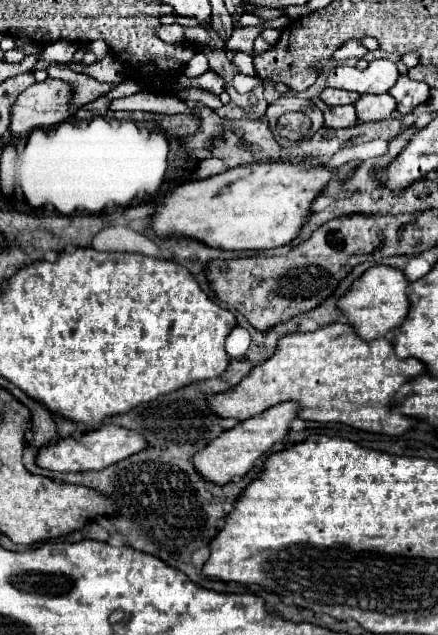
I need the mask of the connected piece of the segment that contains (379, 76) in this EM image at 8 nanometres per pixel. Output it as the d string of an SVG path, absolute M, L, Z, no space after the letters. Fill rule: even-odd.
M372 60L368 68L358 70L354 66L336 66L326 80L328 88L352 90L358 94L384 94L398 78L398 68L390 60Z

